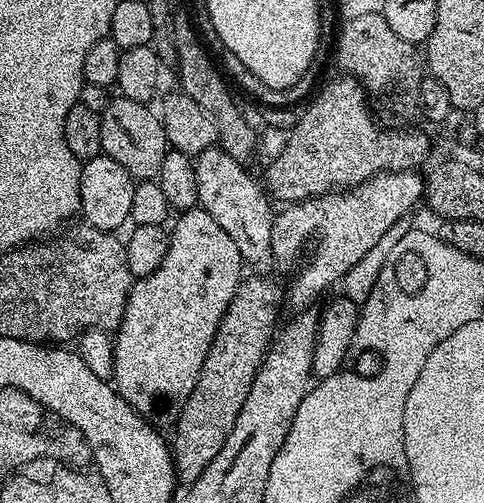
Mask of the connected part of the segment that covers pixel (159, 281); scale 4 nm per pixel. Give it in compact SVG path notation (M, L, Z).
M189 208L175 218L176 225L170 228L168 249L162 262L149 276L139 277L133 283L122 322L112 341L114 370L111 383L134 411L153 421L171 421L179 416L186 398L190 398L190 390L194 390L194 382L198 382L202 362L206 362L214 334L228 313L230 302L240 285L240 271L246 268L246 261L238 254L238 246L234 246L230 234L226 234L226 230L222 230L222 226L218 226L218 222L214 222L204 208Z

